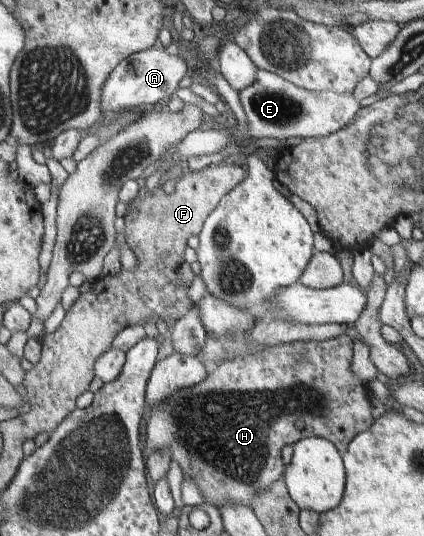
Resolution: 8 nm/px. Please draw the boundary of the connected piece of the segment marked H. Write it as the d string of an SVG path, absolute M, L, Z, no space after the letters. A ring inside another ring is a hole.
M353 333L345 334L334 339L326 341L295 341L276 345L269 349L265 349L257 354L247 354L239 356L233 360L225 360L221 362L217 368L209 371L208 377L197 386L186 388L176 392L169 400L163 401L158 407L153 407L151 416L147 423L146 442L147 451L153 452L157 449L169 449L172 452L172 458L179 463L185 477L193 478L195 484L203 492L206 501L217 504L219 508L223 505L245 505L252 508L255 498L261 491L267 491L273 483L279 480L286 470L285 462L281 458L281 450L287 444L294 444L301 439L309 437L325 437L333 444L336 444L340 452L344 455L347 452L349 443L356 438L360 432L369 430L375 422L373 414L371 414L371 393L368 389L367 382L362 382L351 370L353 364Z

